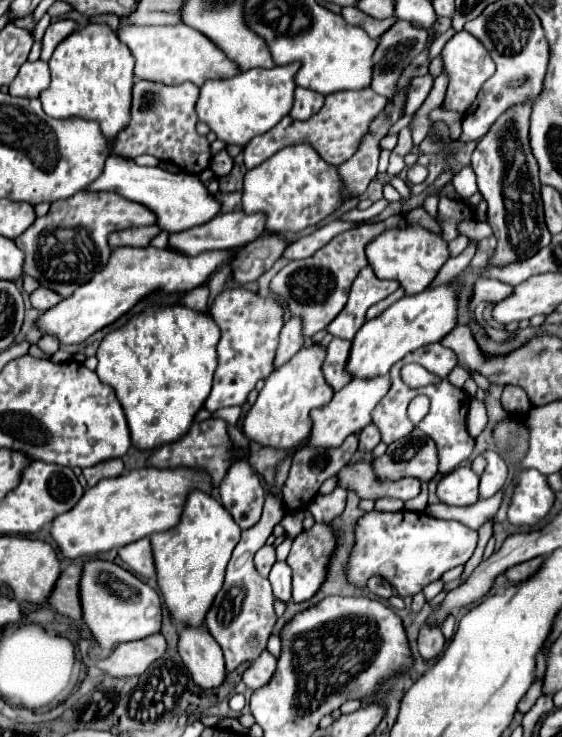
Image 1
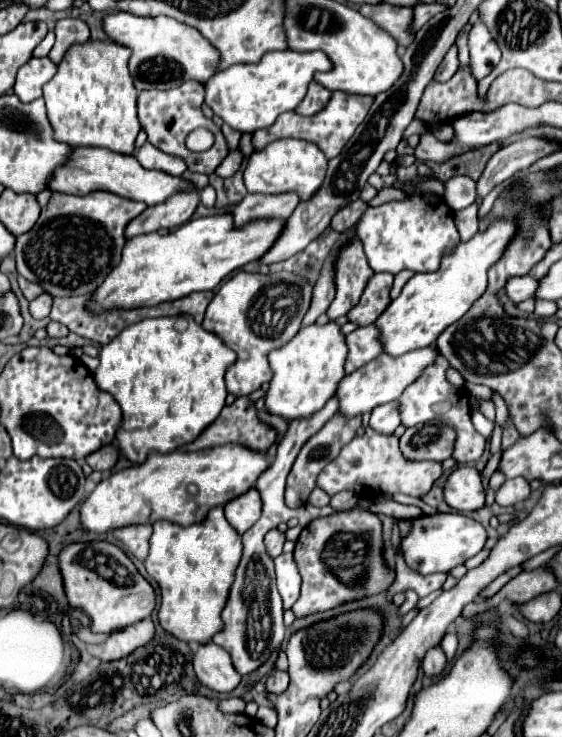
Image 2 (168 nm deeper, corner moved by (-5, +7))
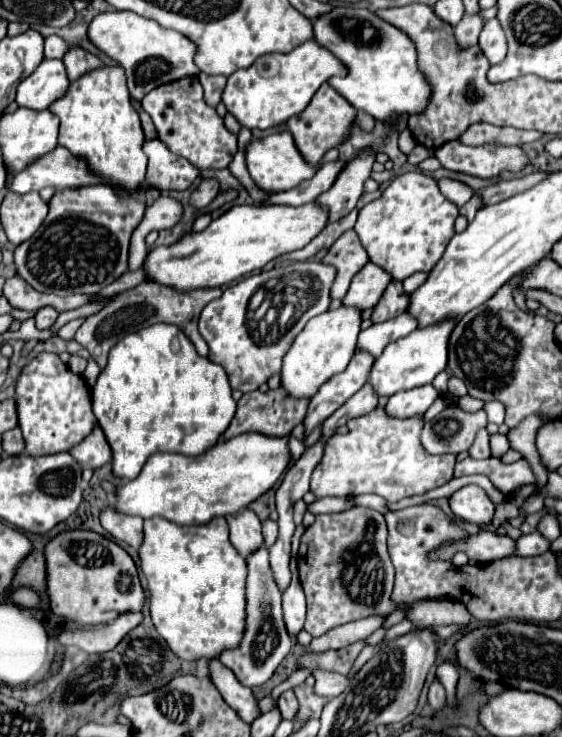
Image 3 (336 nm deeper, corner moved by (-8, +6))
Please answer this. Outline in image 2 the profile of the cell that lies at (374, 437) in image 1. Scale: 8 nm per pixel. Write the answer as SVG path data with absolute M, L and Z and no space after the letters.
M390 401L390 403L376 407L372 411L370 425L372 425L372 429L376 429L380 433L394 433L396 427L400 425L400 403Z

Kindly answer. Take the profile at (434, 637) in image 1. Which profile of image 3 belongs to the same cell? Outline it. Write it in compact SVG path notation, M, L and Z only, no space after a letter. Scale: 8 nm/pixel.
M437 678L429 686L429 704L431 704L433 710L443 708L443 704L445 704L445 688Z

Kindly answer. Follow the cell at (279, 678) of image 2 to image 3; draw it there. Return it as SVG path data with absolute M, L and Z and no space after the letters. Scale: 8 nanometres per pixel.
M287 690L287 692L283 692L281 696L279 696L279 710L281 710L281 714L283 714L283 718L287 718L287 720L293 720L293 716L295 716L295 712L297 712L297 698L295 698L295 694L293 694L293 690Z

